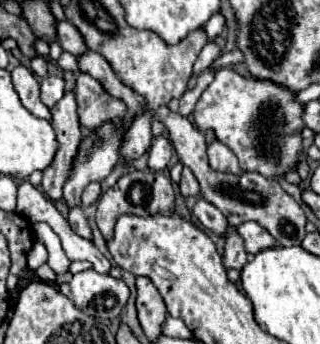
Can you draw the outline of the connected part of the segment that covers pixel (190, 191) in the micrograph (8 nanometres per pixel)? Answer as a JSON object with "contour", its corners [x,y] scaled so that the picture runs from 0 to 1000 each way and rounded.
{"contour":[[[572,488],[566,529],[559,529],[559,558],[566,558],[572,576],[622,564],[622,529],[609,523],[609,512],[603,512],[603,500],[591,488]]]}

